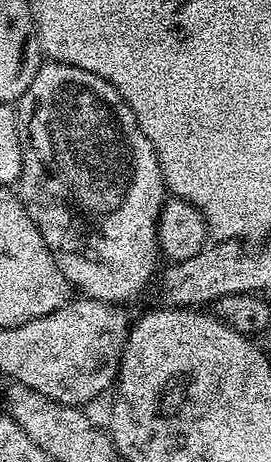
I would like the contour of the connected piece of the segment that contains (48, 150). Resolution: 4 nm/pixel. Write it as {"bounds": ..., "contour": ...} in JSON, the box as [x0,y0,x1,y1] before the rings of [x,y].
{"bounds":[18,61,166,305],"contour":[[[48,61],[38,69],[34,81],[30,81],[30,89],[26,89],[26,93],[18,100],[18,118],[20,137],[24,144],[24,164],[20,174],[18,194],[21,203],[28,211],[28,216],[36,222],[46,245],[52,250],[54,261],[58,261],[62,273],[81,296],[101,299],[104,303],[117,305],[126,302],[124,300],[138,294],[151,281],[152,274],[156,271],[156,259],[161,258],[158,228],[160,210],[164,208],[166,188],[160,162],[154,153],[154,145],[150,145],[146,133],[142,133],[142,129],[130,109],[130,105],[126,105],[126,101],[118,93],[118,89],[114,89],[114,85],[102,81],[102,77],[98,77],[94,73],[86,73],[86,69],[78,69],[65,63]]]}

